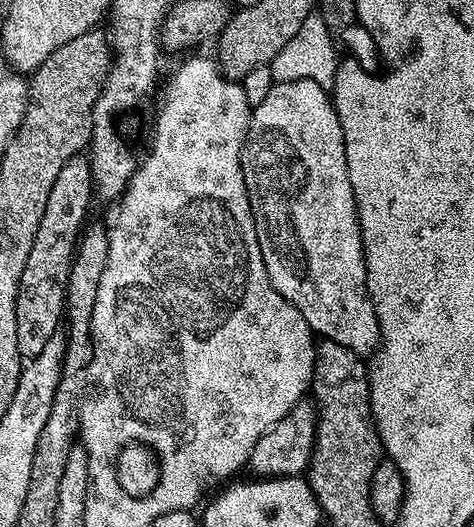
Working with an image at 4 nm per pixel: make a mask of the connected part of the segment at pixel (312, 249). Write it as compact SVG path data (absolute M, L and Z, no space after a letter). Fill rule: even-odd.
M305 79L273 82L262 105L252 109L248 135L240 151L240 168L256 222L262 261L274 289L302 313L313 334L345 345L361 357L371 356L379 348L380 326L368 295L360 222L346 169L344 130L326 88Z

